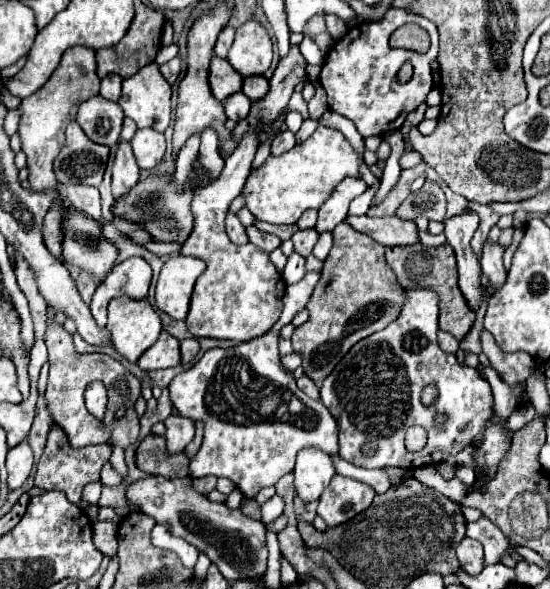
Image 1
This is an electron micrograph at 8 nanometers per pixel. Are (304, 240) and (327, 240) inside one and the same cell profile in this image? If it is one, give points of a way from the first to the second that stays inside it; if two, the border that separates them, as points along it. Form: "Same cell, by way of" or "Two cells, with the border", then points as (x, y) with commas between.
Two cells, with the border (313, 254), (314, 246), (317, 244), (320, 234)

